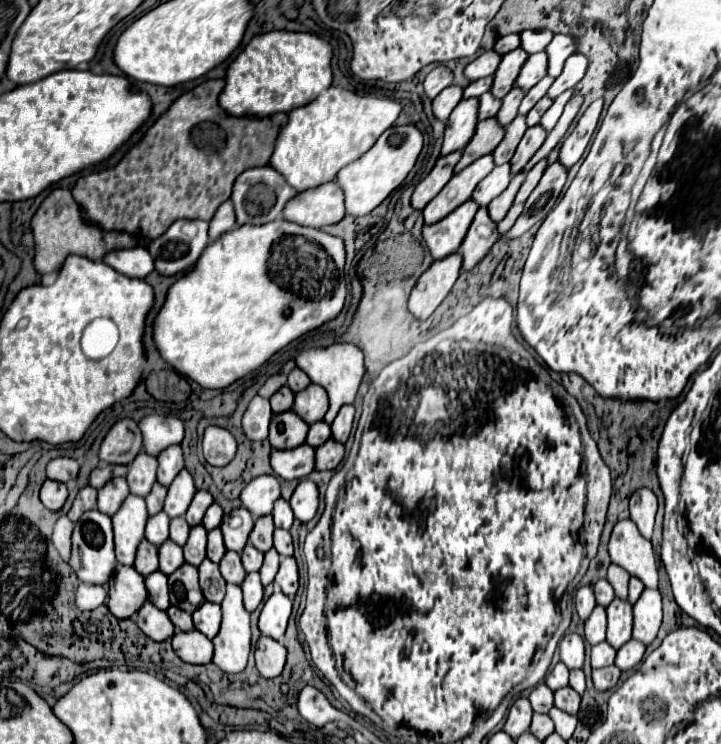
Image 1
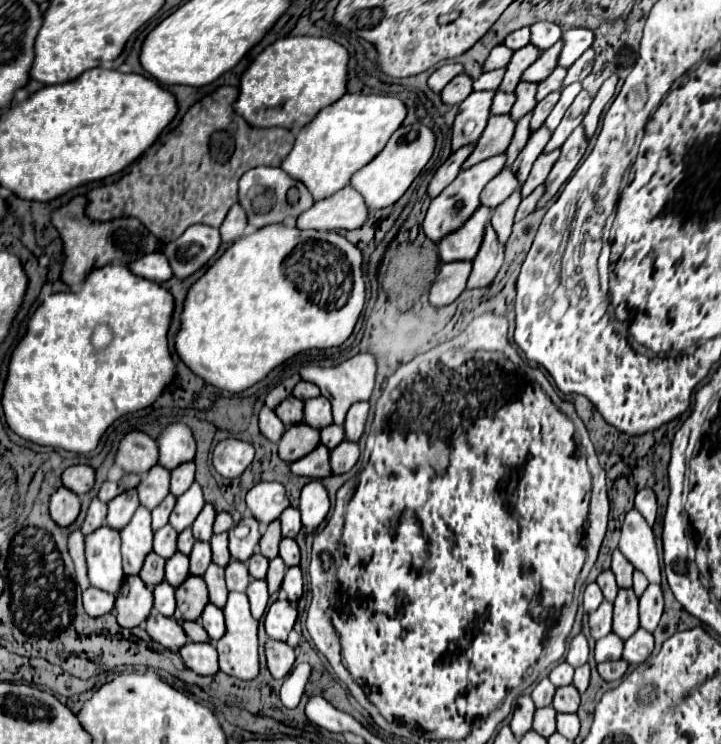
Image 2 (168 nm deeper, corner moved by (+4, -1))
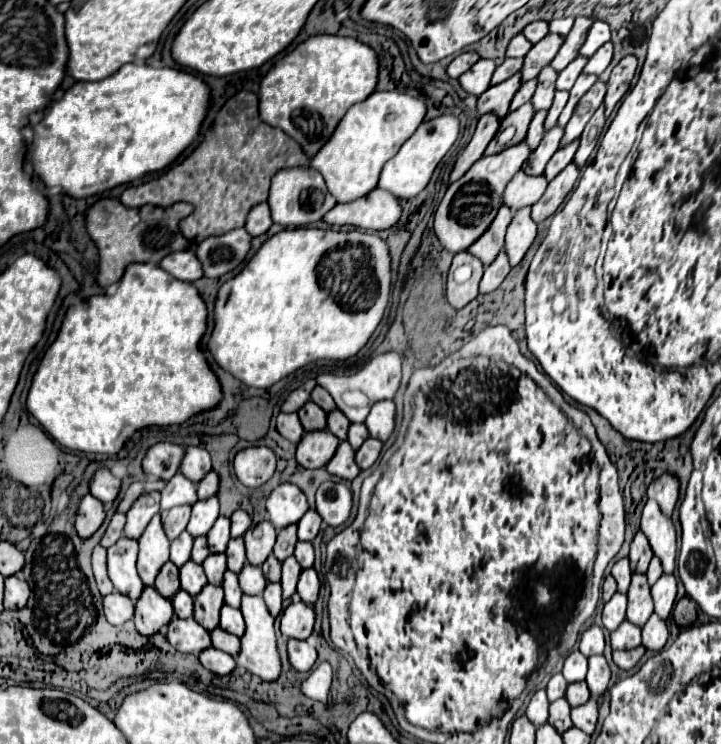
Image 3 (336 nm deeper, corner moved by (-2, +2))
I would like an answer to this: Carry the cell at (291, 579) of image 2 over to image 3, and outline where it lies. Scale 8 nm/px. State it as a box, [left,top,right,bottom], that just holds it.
[298,568,320,606]

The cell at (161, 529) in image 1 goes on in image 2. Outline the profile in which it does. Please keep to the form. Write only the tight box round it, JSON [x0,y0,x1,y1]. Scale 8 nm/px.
[154,525,176,559]

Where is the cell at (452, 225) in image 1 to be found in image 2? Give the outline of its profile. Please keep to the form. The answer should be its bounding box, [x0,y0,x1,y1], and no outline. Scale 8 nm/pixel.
[436,205,490,263]

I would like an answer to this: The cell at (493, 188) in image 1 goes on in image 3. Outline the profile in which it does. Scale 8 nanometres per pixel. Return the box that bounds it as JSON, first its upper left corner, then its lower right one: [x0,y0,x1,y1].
[504,170,548,212]

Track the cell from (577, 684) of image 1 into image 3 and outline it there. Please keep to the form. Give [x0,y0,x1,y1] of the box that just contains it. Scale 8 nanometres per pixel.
[586,656,610,698]

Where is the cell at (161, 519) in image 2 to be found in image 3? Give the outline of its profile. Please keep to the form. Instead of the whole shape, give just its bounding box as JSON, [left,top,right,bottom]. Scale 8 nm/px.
[162,506,190,540]

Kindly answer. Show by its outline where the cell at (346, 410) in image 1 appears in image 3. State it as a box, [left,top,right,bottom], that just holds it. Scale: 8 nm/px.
[366,400,396,442]

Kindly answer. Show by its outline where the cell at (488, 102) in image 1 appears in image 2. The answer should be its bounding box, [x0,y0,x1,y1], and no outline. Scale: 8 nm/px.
[490,91,514,115]

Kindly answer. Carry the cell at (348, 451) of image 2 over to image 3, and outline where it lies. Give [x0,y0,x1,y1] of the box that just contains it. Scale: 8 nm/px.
[356,438,382,470]

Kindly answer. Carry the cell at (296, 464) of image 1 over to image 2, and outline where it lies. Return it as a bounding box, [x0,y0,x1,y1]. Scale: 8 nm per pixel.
[288,445,330,479]

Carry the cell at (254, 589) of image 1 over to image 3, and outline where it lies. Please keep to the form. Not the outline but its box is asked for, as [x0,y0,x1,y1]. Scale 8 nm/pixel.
[264,584,284,618]

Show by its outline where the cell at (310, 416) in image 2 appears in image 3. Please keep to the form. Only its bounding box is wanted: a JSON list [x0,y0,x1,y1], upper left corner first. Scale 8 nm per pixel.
[328,410,348,440]

